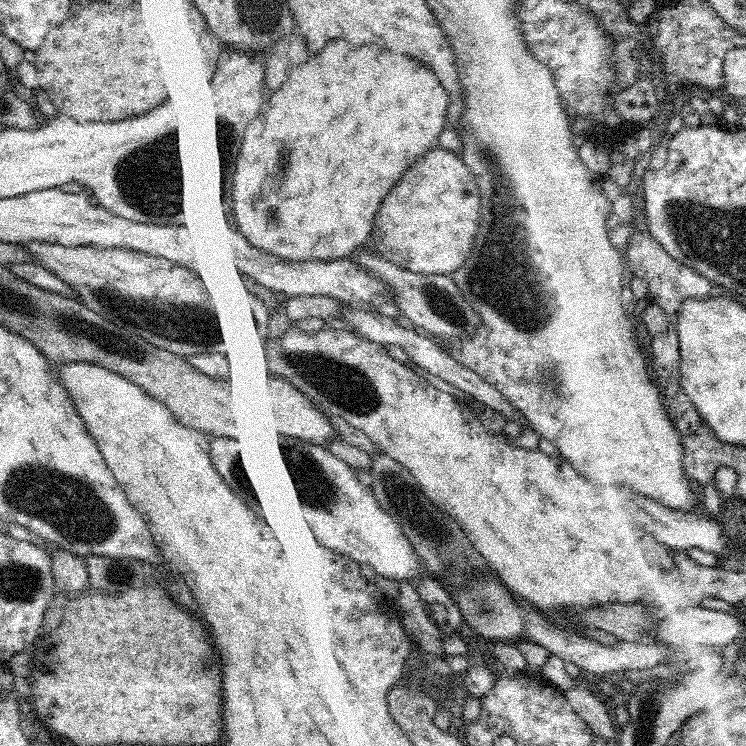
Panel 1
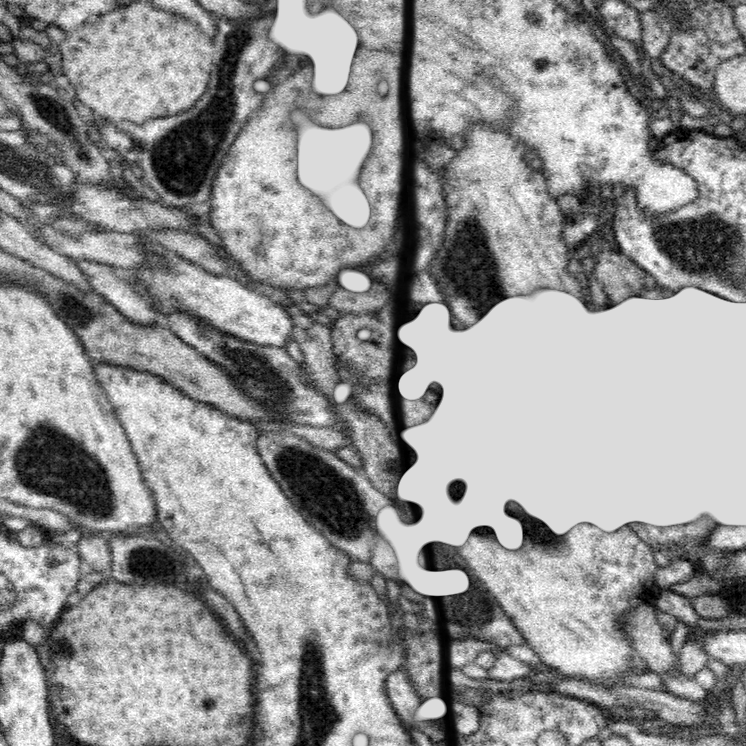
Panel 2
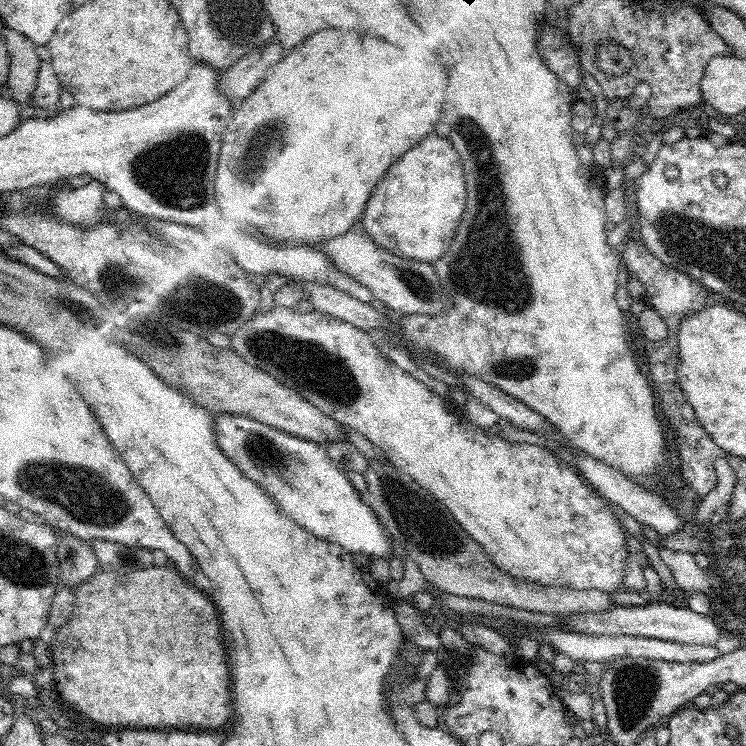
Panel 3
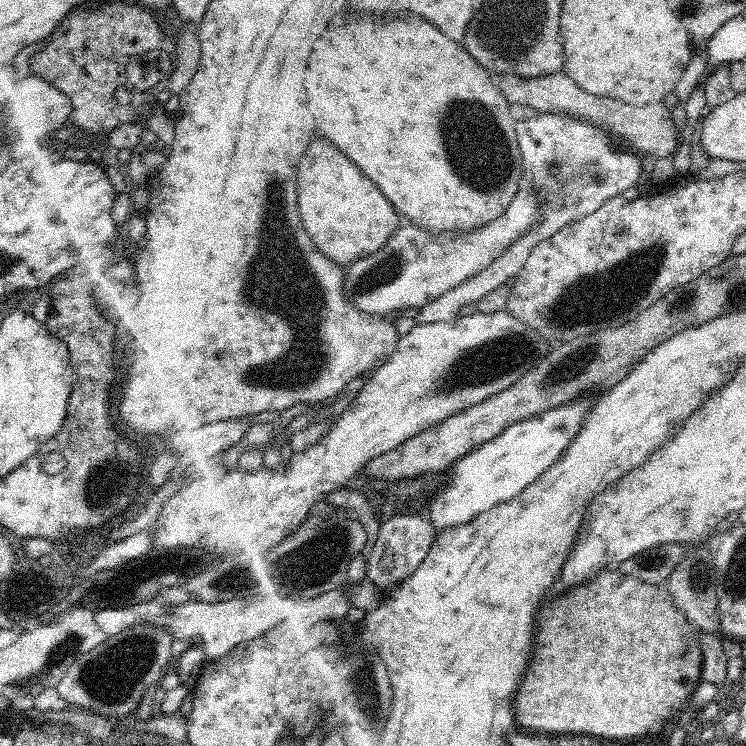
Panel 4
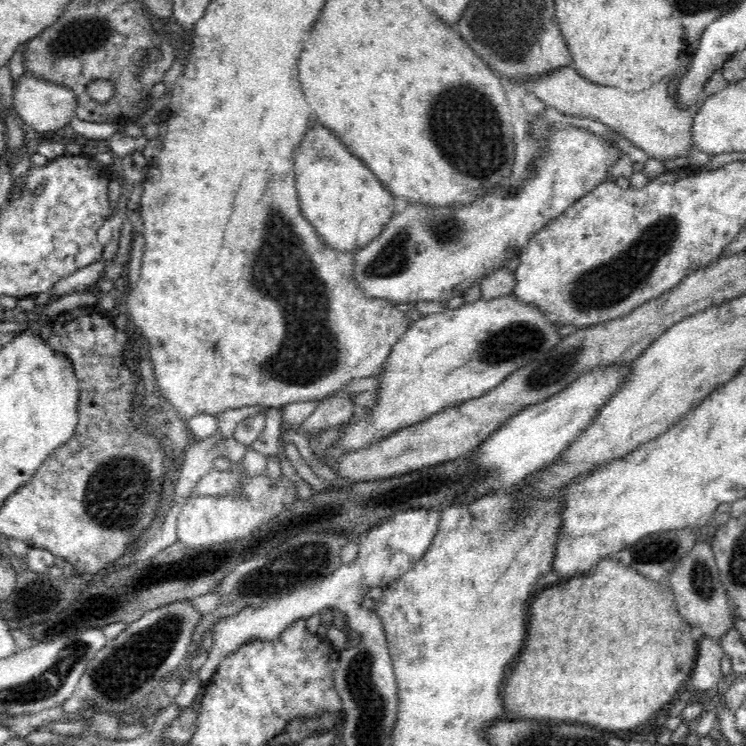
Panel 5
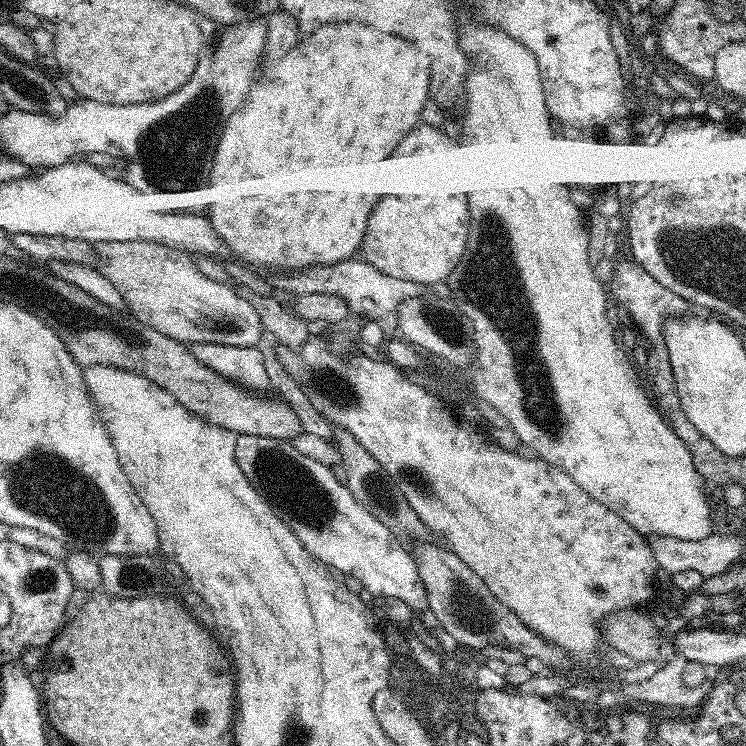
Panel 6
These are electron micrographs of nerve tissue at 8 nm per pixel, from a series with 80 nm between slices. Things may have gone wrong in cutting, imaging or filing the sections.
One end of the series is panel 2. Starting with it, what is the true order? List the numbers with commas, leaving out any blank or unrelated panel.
2, 6, 1, 3, 4, 5

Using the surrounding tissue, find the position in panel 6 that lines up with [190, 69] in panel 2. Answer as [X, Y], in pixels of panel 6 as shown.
[179, 60]

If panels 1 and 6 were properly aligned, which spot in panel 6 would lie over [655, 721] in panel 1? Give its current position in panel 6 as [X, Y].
[633, 723]

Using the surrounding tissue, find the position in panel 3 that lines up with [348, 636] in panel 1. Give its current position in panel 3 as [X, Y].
[343, 625]

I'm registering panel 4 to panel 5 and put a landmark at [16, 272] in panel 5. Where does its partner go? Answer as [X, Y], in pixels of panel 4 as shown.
[12, 264]

